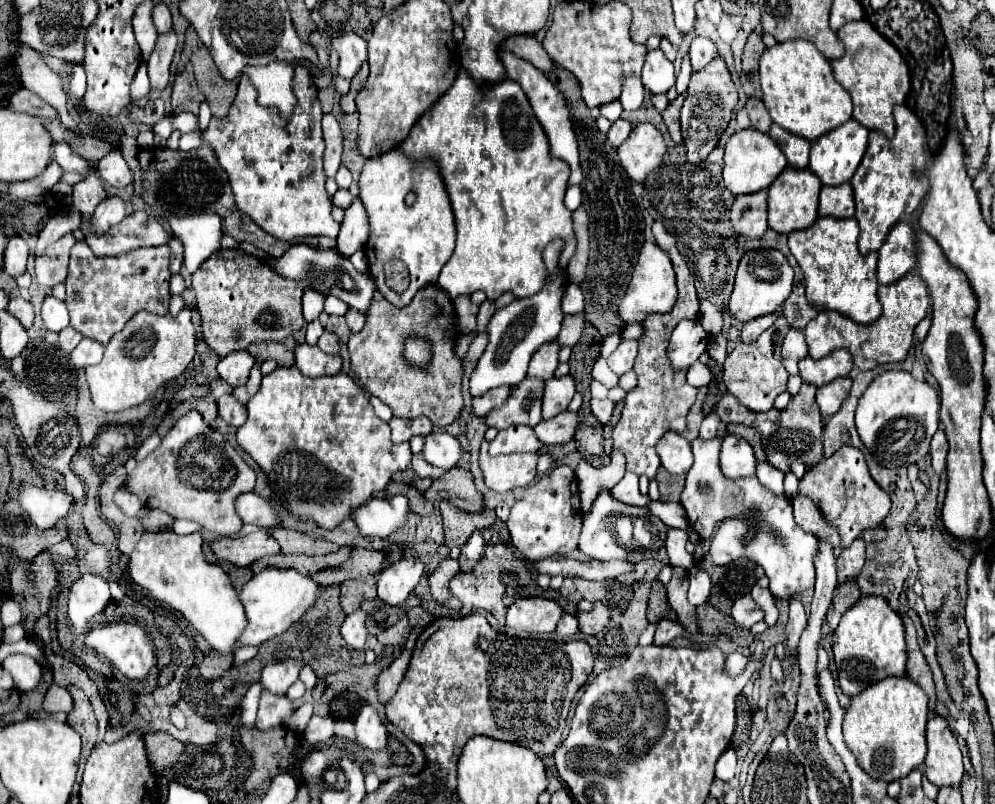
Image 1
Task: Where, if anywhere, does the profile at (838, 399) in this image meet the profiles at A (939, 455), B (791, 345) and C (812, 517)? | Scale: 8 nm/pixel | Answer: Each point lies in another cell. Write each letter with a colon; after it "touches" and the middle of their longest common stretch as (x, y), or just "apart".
A: apart
B: apart
C: apart

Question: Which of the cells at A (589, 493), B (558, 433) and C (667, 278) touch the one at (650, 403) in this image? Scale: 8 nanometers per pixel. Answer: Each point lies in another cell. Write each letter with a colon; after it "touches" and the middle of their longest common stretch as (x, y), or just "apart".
A: touches (623, 455)
B: apart
C: touches (675, 281)

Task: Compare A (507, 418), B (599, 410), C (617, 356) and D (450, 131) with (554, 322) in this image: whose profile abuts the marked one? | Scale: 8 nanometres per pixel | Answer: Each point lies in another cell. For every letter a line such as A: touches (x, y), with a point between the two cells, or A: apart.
A: touches (519, 383)
B: apart
C: apart
D: touches (545, 276)

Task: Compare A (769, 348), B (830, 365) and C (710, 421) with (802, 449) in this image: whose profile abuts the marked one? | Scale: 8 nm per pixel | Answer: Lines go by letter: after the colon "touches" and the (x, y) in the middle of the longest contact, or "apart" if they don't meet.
A: touches (746, 406)
B: touches (811, 384)
C: touches (719, 417)

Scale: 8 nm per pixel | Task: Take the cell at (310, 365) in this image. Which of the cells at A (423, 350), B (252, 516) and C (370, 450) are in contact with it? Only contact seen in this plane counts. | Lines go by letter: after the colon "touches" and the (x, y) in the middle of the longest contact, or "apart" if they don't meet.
A: apart
B: apart
C: touches (317, 376)

